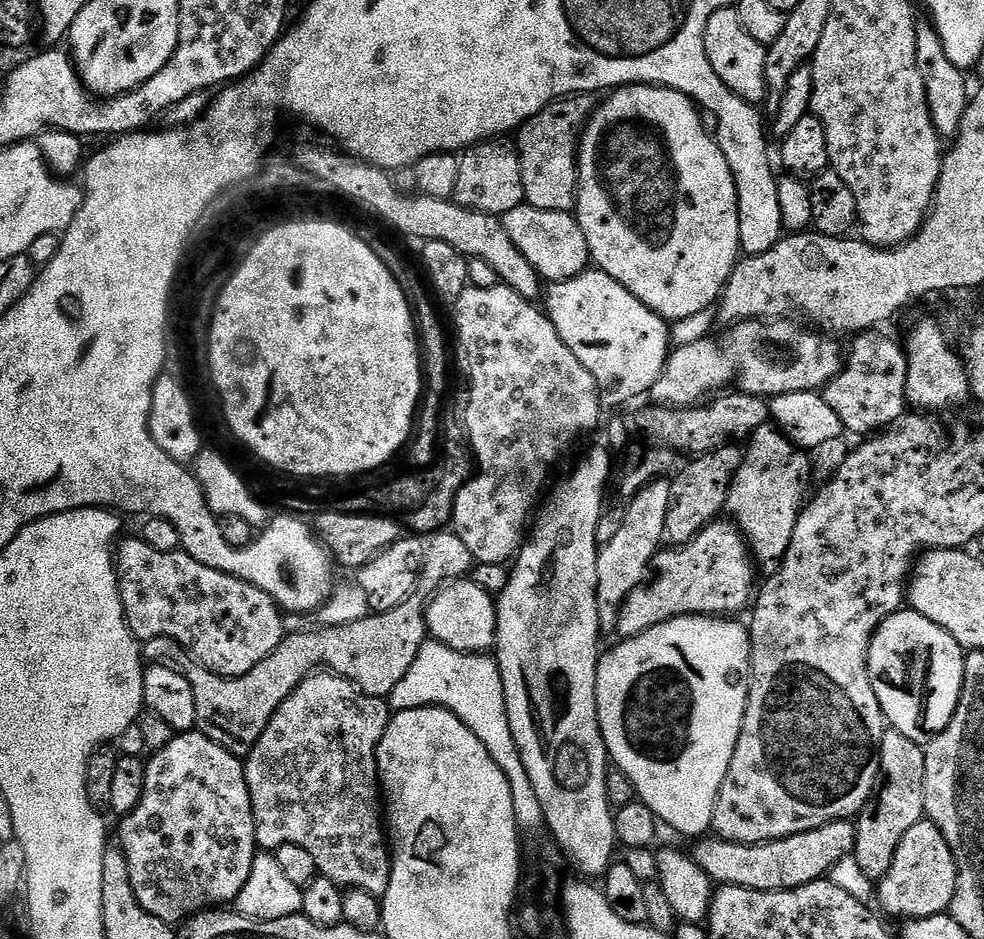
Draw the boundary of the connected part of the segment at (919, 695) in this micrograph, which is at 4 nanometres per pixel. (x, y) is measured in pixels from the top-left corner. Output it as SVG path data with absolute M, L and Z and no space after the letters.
M911 610L895 612L878 626L868 647L868 673L885 721L906 738L927 742L950 722L964 681L965 649L930 618Z

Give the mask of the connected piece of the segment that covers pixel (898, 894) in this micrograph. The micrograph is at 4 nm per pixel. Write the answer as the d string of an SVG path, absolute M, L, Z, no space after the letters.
M922 819L906 830L890 870L878 882L879 911L885 917L897 916L900 922L943 916L951 909L955 893L956 863L950 846L933 820Z

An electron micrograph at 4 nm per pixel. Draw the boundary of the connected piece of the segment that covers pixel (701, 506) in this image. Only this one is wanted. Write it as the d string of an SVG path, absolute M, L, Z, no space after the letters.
M729 442L723 448L715 448L712 452L689 459L687 461L689 464L684 469L681 467L671 477L670 498L672 501L670 510L666 514L665 545L679 546L690 543L703 528L707 528L727 509L732 477L739 470L742 459L741 449L736 448L739 447Z

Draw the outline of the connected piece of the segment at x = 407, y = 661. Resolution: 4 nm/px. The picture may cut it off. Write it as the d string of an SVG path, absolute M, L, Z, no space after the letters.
M441 530L431 533L424 549L424 565L416 588L394 610L361 615L352 624L343 624L337 628L317 627L317 632L296 632L285 635L284 641L250 674L222 677L199 662L183 665L184 677L194 690L198 706L196 723L199 731L209 736L218 746L227 752L247 754L262 738L270 718L292 696L292 691L321 666L331 670L337 676L353 680L360 689L371 696L388 697L406 678L406 670L414 666L418 650L429 639L428 623L424 609L429 600L446 584L453 580L465 579L471 573L474 561L466 542L458 538L454 530Z

